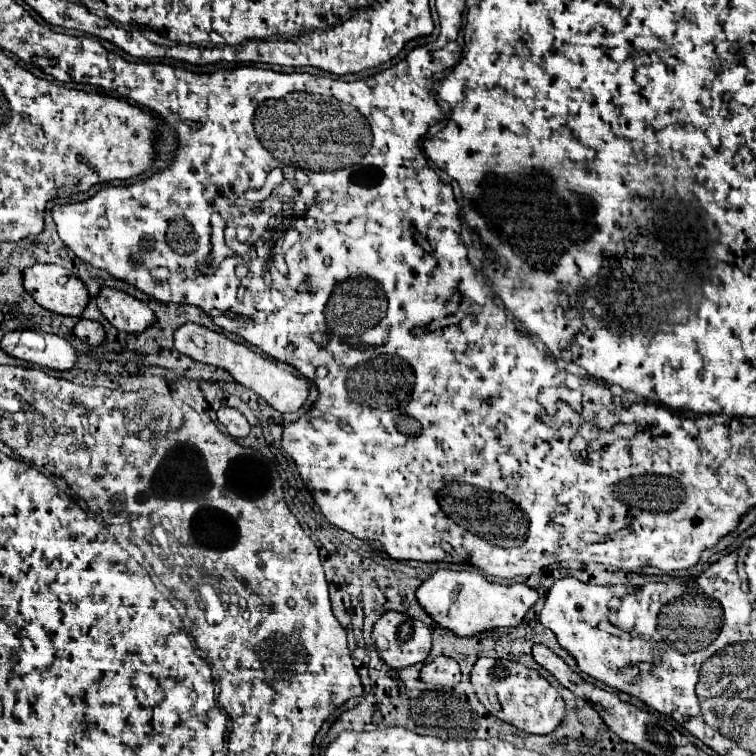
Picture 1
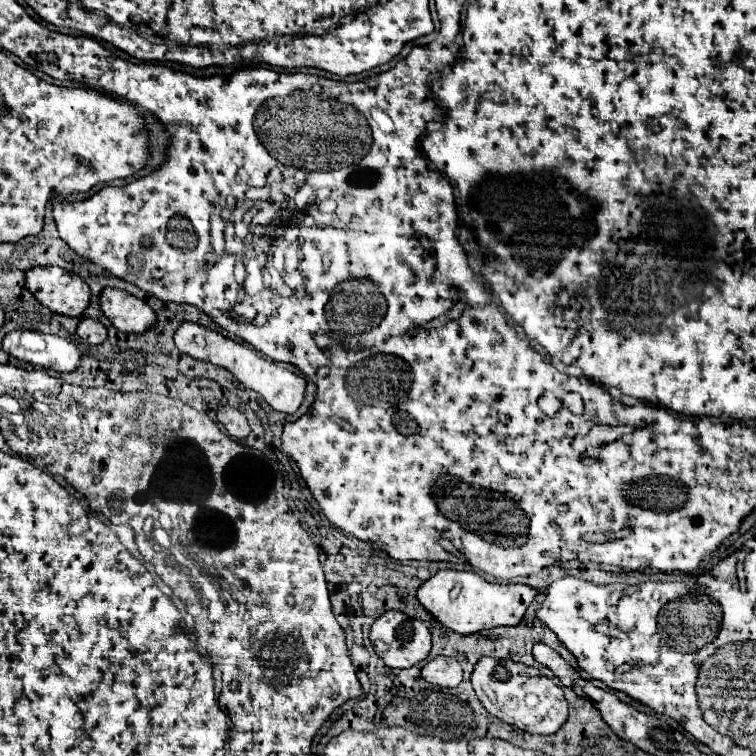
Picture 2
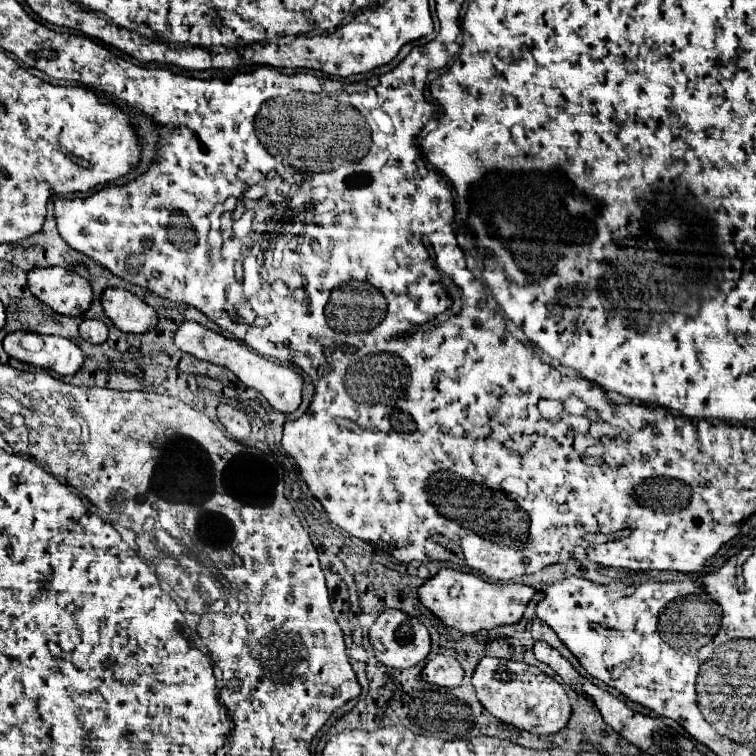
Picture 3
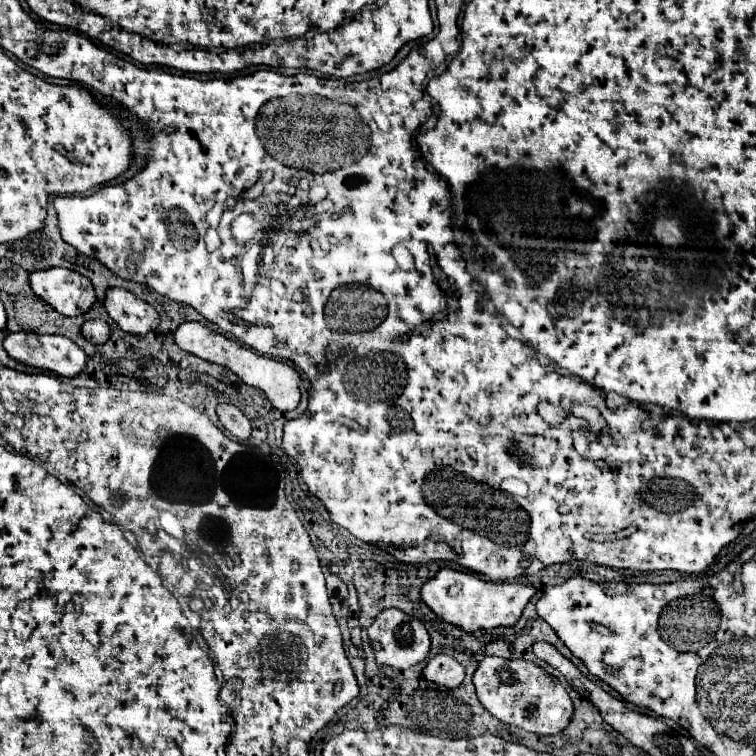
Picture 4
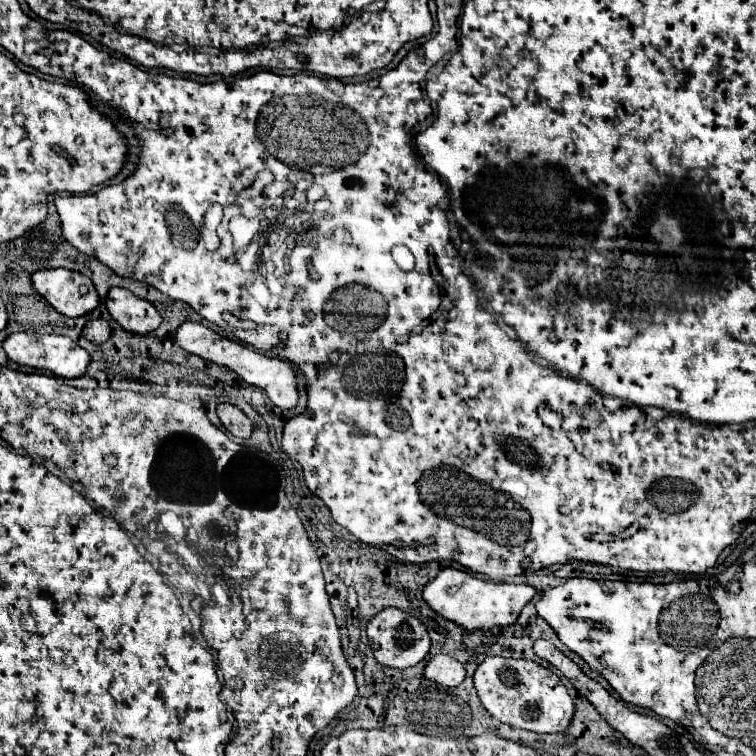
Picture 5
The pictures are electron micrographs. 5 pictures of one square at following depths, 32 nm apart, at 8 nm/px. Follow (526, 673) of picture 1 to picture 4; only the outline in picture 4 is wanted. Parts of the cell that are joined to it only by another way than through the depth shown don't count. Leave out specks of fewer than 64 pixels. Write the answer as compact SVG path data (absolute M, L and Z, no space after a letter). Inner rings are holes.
M486 656L474 672L474 686L480 704L504 724L546 736L562 732L570 722L572 702L568 692L554 676L532 662Z

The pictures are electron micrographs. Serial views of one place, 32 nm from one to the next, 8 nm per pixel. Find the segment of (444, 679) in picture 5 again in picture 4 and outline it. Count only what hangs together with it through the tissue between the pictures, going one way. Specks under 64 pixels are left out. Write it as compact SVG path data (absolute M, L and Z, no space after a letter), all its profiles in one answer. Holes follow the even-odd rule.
M434 656L428 660L422 676L428 682L436 682L446 688L456 688L464 680L464 668L452 656Z

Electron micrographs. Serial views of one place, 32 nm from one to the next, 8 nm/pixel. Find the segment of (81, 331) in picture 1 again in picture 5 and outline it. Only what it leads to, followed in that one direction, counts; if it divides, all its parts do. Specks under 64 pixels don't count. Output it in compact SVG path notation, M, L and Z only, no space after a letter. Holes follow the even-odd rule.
M88 320L84 326L84 336L94 344L104 344L110 338L110 324L104 320Z

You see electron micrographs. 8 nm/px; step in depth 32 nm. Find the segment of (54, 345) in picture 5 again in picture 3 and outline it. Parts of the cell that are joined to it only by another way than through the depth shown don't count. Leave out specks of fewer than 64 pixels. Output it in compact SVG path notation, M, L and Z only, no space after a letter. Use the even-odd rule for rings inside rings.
M12 332L4 338L4 350L8 356L44 368L54 370L60 376L74 374L84 362L82 350L68 338L46 336L36 332Z

